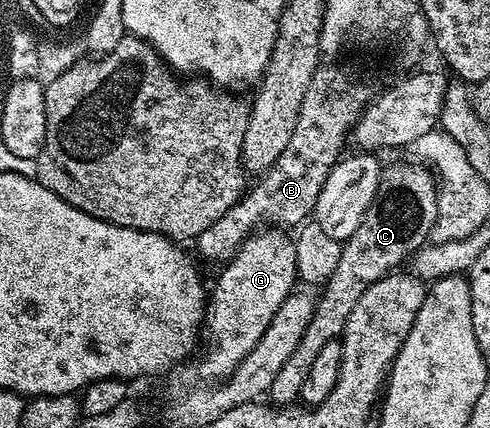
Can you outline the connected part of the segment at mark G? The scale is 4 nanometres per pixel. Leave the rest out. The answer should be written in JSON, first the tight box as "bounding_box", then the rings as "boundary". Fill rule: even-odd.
{"bounding_box":[199,228,298,380],"boundary":[[[271,228],[268,234],[260,233],[252,236],[241,244],[235,257],[222,267],[219,279],[215,282],[215,290],[209,294],[209,309],[205,315],[205,342],[207,347],[203,350],[203,359],[199,362],[199,374],[203,380],[226,380],[231,377],[236,368],[241,364],[253,348],[257,348],[257,340],[265,336],[265,328],[277,316],[277,308],[285,304],[285,300],[296,289],[298,266],[297,252],[295,251],[295,238],[286,238],[284,231],[279,228]]]}

